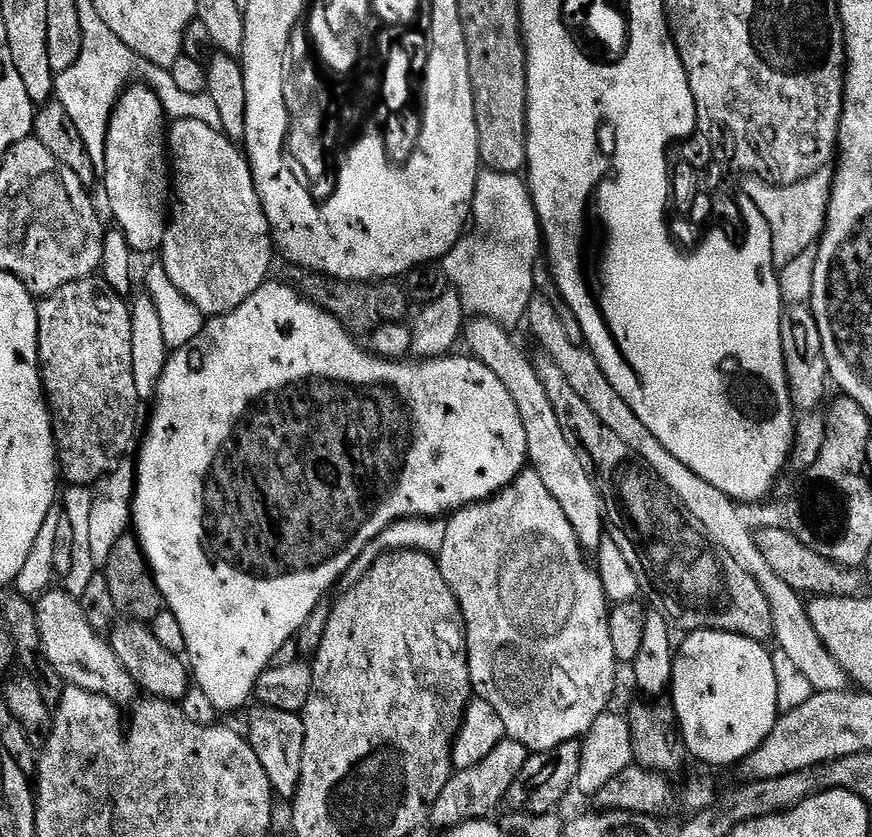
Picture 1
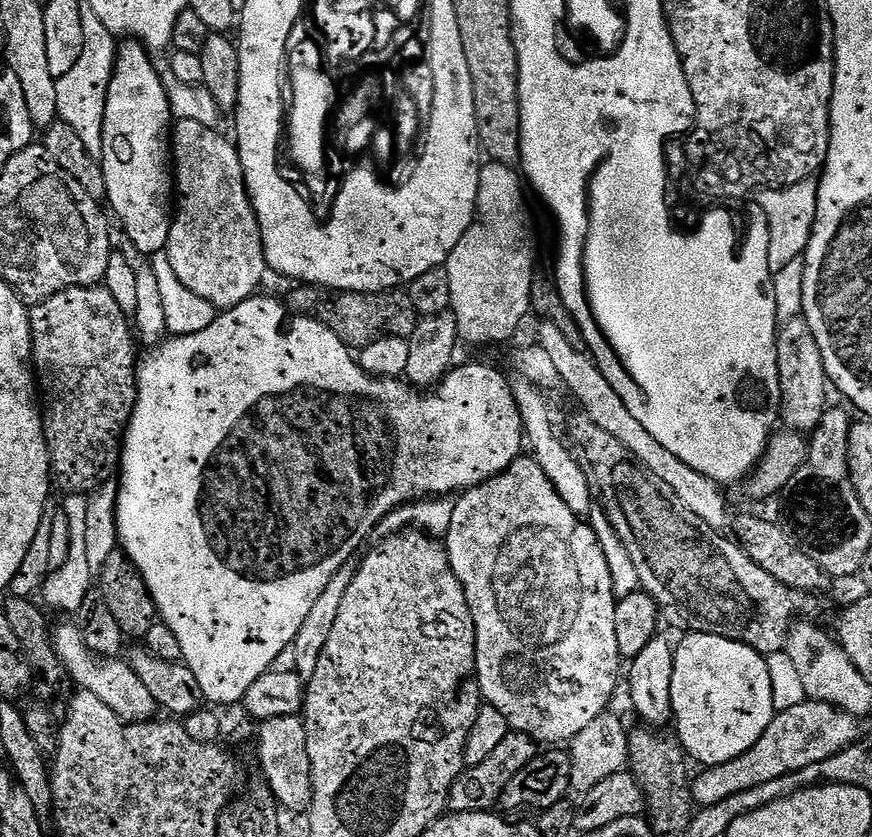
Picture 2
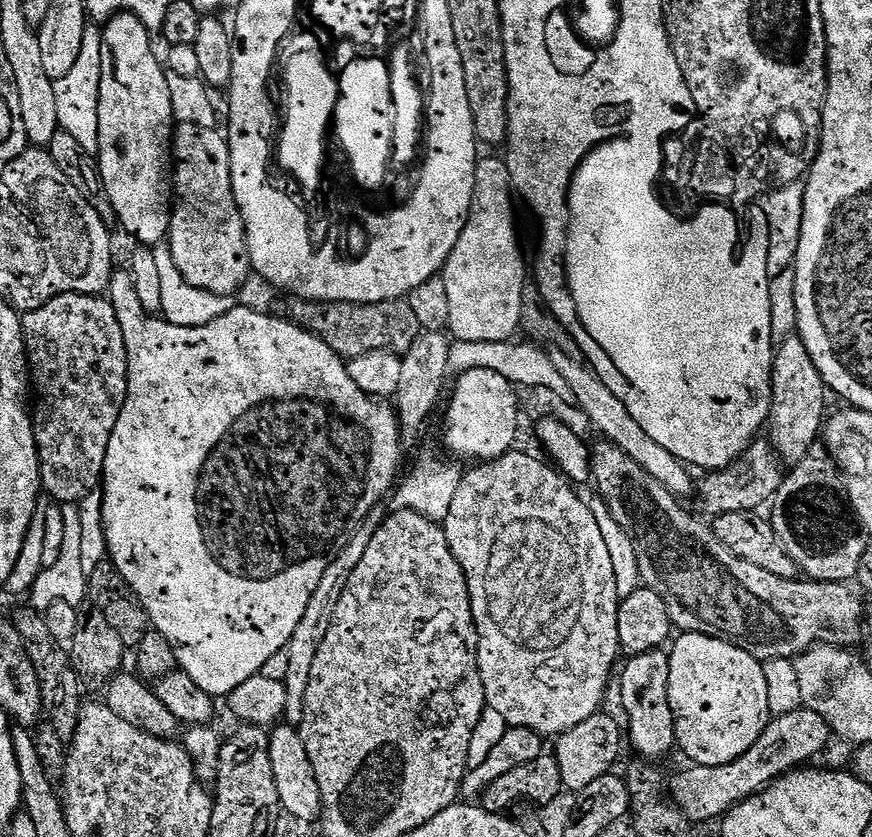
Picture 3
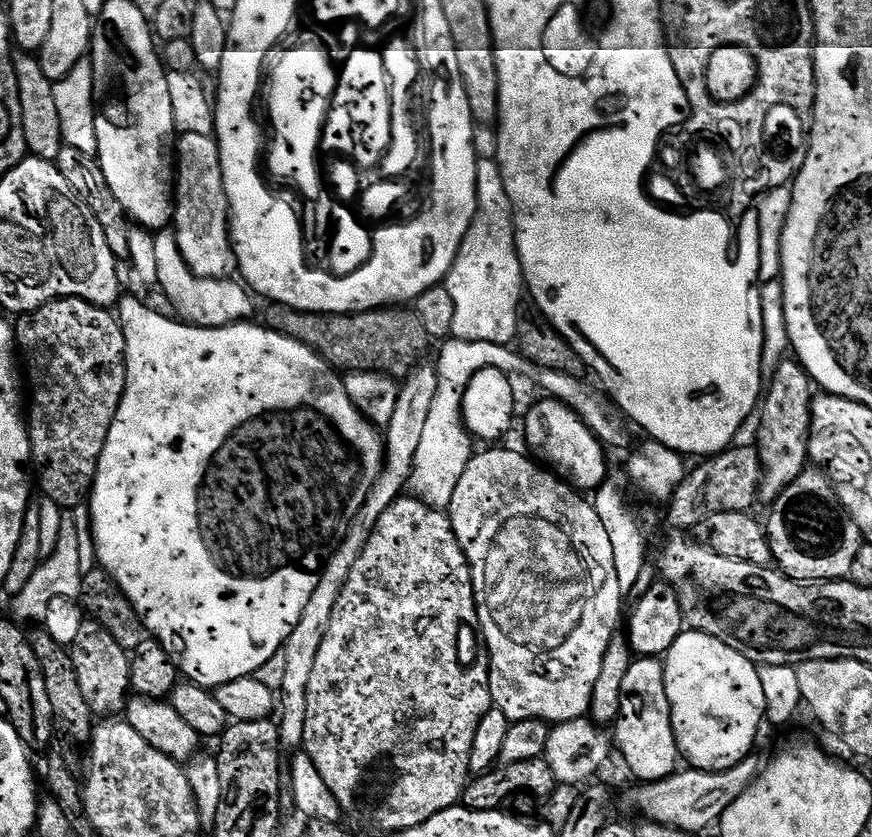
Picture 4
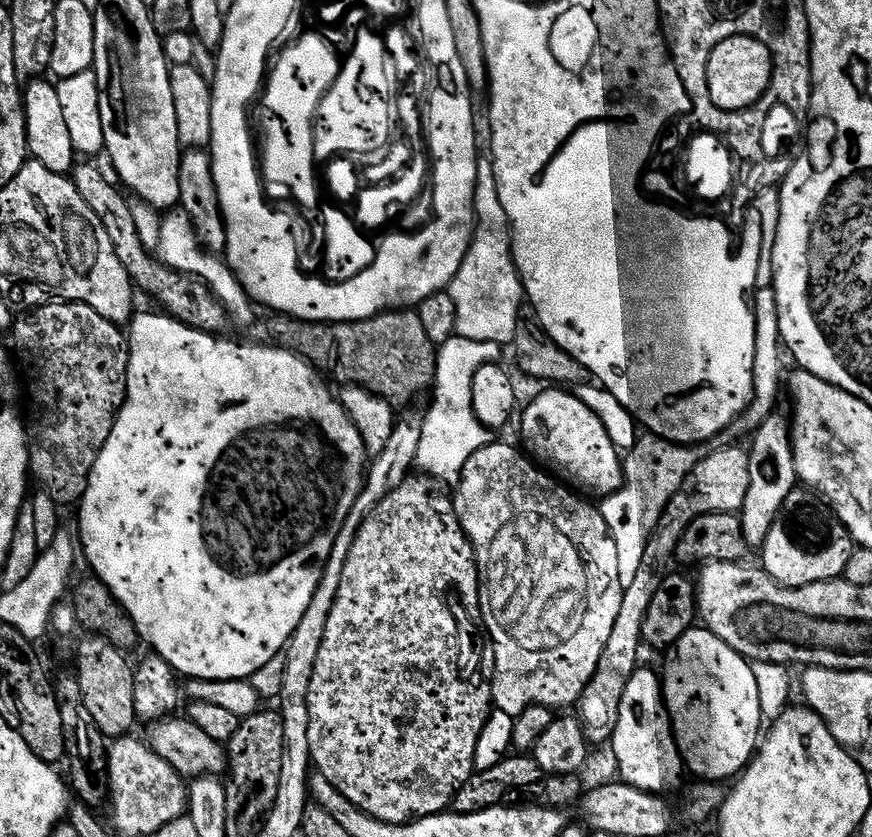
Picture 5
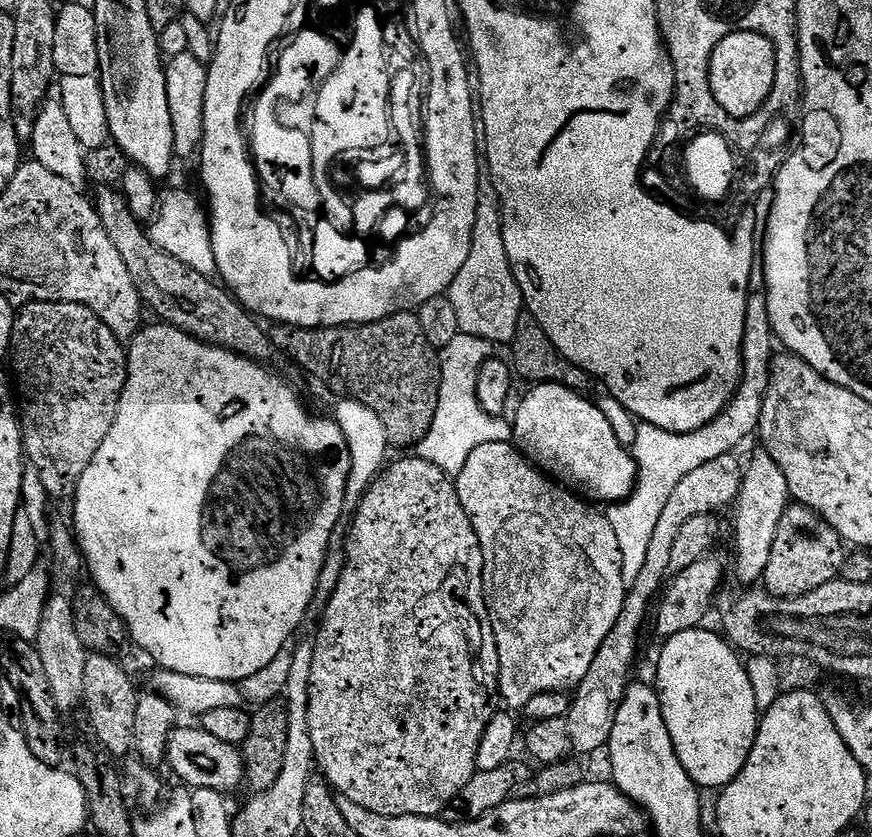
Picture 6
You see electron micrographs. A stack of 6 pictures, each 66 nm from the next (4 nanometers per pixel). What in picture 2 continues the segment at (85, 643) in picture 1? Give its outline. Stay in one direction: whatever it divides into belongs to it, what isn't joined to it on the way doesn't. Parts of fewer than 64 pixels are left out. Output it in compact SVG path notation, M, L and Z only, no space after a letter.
M75 623L55 625L52 634L52 644L56 648L62 666L66 666L69 678L83 691L94 694L118 714L125 724L147 724L157 715L158 705L146 690L146 685L138 679L138 674L128 665L127 659L97 656L84 644L81 631Z

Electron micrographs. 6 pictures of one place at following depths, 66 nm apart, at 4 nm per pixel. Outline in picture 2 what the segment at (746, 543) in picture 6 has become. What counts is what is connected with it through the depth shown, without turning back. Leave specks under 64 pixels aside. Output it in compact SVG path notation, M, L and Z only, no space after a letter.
M802 318L779 325L776 345L778 346L778 374L780 375L780 419L783 427L801 434L810 434L818 427L830 404L828 401L830 381L826 374L826 366L822 362L822 350L818 350L814 333Z

